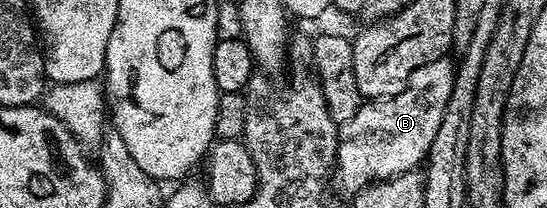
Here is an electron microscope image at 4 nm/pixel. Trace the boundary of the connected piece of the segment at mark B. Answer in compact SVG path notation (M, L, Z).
M445 56L434 60L430 64L422 64L410 76L406 88L389 98L370 98L367 102L376 106L376 114L372 114L372 122L384 130L384 146L376 142L376 158L360 158L360 162L352 162L352 166L368 166L368 179L372 182L372 174L384 174L387 178L394 178L397 174L406 174L417 169L416 165L423 163L428 156L430 144L434 144L434 132L438 132L438 124L442 124L442 112L446 108L446 100L450 100L450 92L454 84L454 62Z

